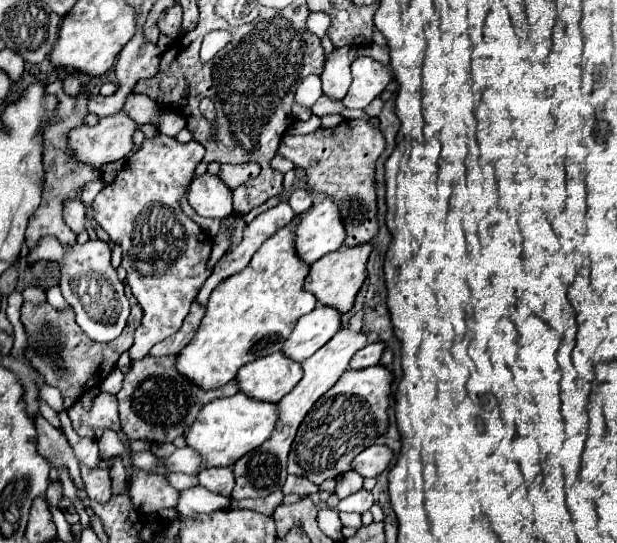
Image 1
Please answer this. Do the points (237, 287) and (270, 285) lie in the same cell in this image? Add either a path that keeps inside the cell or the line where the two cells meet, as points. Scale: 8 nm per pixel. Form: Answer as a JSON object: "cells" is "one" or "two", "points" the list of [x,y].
{"cells":"one","points":[[251,278]]}

